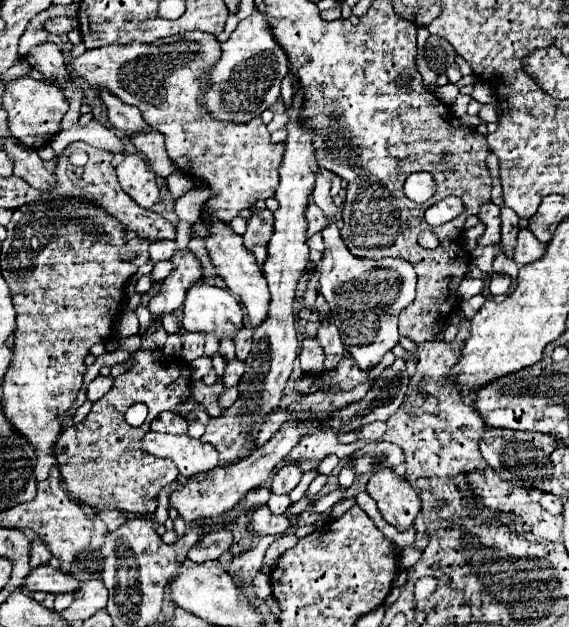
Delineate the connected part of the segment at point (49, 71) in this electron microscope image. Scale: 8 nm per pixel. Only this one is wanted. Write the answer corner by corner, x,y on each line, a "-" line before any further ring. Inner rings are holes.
43,43
35,49
31,49
29,63
45,76
45,79
53,79
53,83
57,83
63,89
63,93
71,105
61,121
61,129
69,129
71,125
78,124
79,115
81,115
79,107
81,107
85,95
83,95
83,89
79,87
79,83
67,73
63,51
55,43

